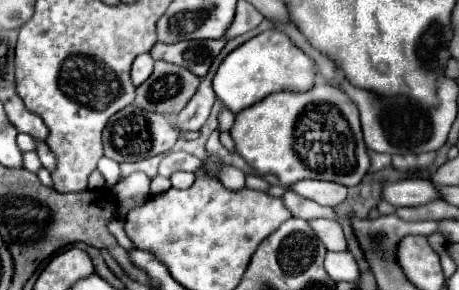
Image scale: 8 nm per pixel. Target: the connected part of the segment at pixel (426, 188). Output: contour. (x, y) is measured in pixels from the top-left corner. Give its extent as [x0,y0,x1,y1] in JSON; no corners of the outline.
[384,178,442,208]

